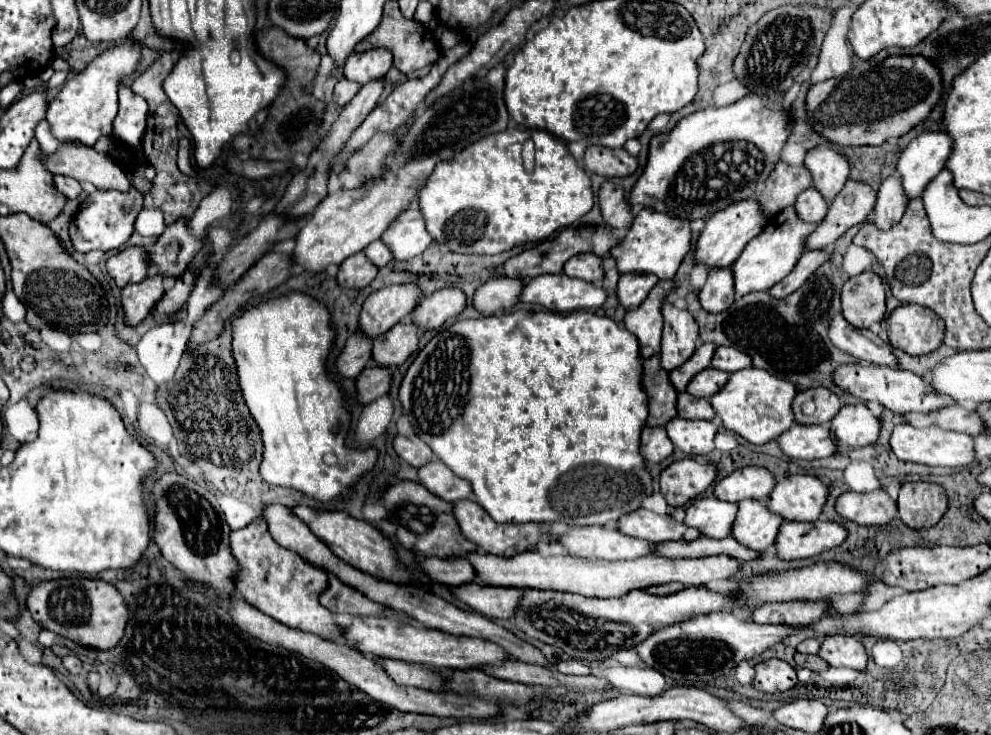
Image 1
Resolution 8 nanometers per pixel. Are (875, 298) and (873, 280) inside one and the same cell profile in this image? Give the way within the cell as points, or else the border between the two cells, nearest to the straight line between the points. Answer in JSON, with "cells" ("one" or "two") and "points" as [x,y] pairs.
{"cells":"one","points":[[874,289]]}

